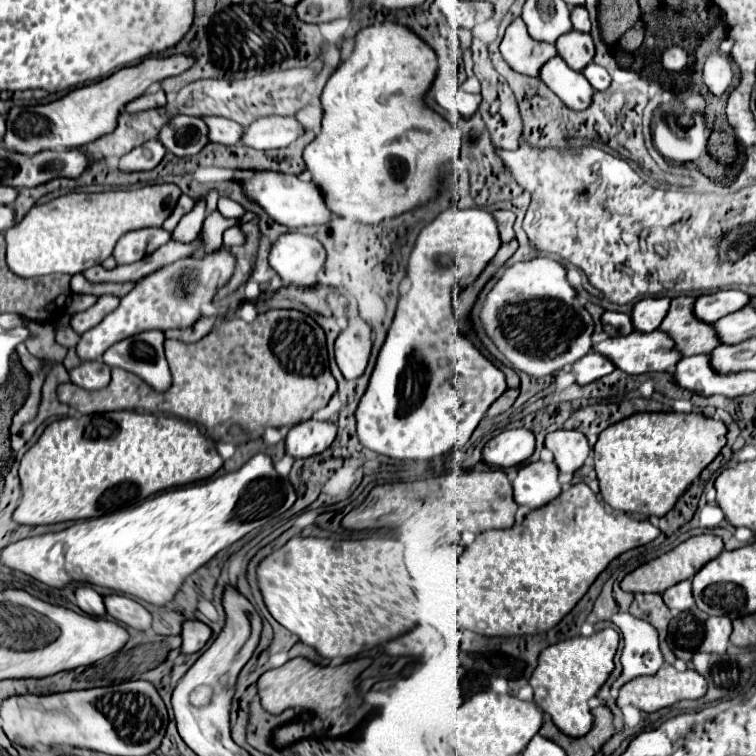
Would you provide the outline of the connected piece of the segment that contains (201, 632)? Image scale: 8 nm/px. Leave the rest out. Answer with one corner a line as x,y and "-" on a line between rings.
190,619
184,623
184,629
182,629
182,653
196,653
200,651
208,639
212,637
212,629
198,621
198,619

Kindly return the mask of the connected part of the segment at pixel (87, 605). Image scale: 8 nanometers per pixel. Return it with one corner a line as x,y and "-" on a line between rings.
78,587
76,589
76,605
94,617
104,617
106,607
104,607
104,597
96,593
92,587

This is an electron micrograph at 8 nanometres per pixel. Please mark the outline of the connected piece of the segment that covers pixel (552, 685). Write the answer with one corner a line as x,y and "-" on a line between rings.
602,629
592,637
572,637
546,647
538,657
538,667
530,677
534,703
550,713
554,725
568,737
584,737
592,729
588,701
598,693
614,671
614,655
620,635
614,629

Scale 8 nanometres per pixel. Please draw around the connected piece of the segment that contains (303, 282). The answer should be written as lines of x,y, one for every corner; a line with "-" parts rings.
286,233
270,251
270,265
282,277
284,285
312,287
318,283
318,271
322,271
326,251
322,243
312,235

